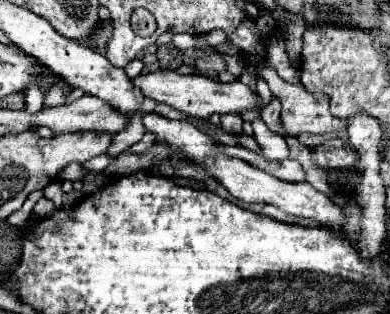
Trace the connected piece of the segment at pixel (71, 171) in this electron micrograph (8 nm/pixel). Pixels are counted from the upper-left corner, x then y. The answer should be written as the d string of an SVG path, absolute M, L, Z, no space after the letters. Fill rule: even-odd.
M71 163L61 171L59 179L61 179L61 181L77 181L77 179L85 179L87 175L89 175L89 173L85 173L79 163Z

